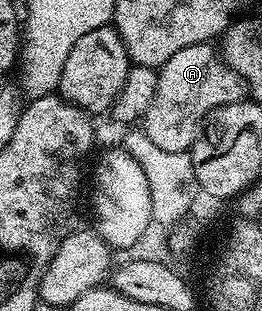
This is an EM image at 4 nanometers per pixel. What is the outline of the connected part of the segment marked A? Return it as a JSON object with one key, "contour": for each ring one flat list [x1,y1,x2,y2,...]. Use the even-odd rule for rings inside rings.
{"contour":[[210,43,191,44,191,48,175,52,157,70,155,100,151,100,151,108,145,113,143,133,163,152,186,152,202,133,204,118,206,121,214,110,229,102,242,101,246,94,244,81,226,66,225,59]]}

